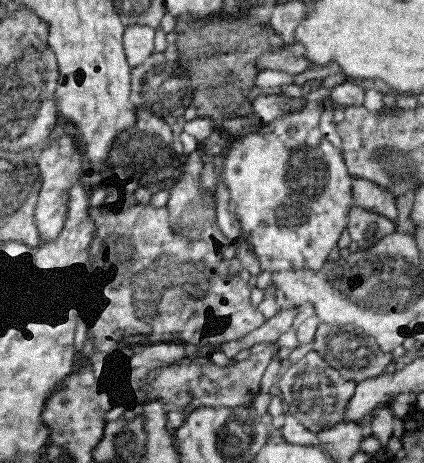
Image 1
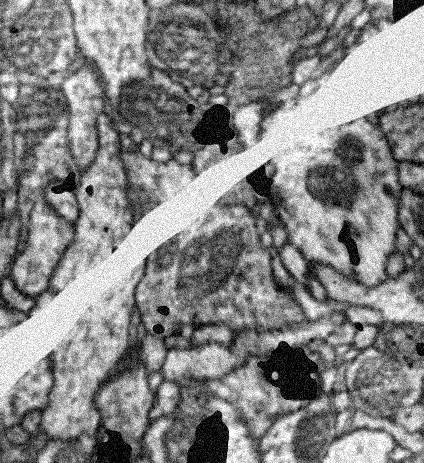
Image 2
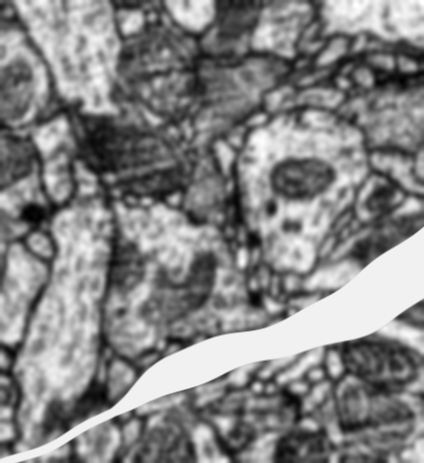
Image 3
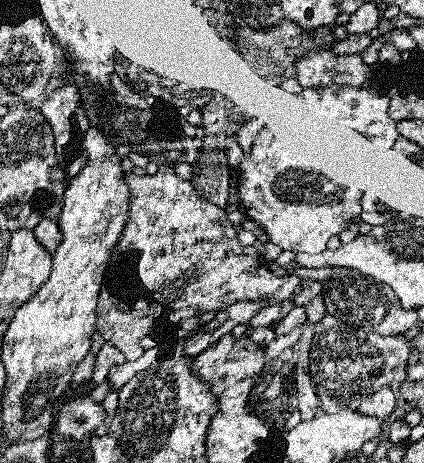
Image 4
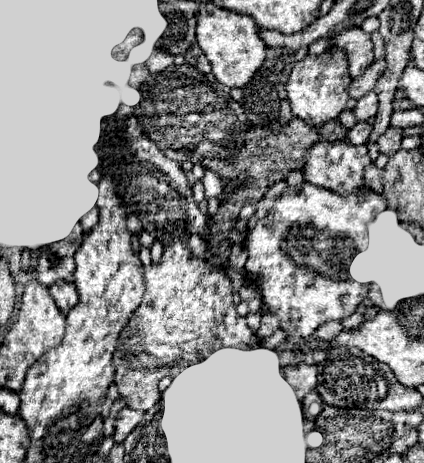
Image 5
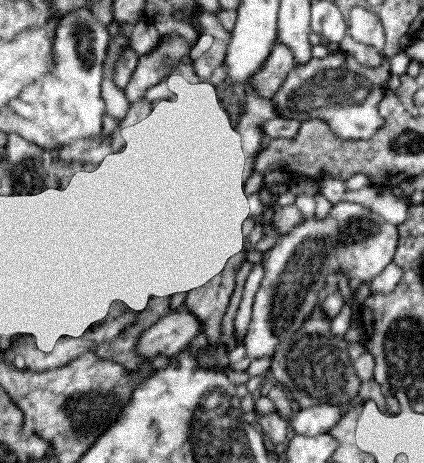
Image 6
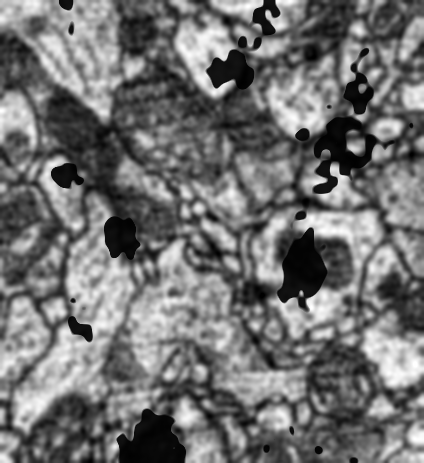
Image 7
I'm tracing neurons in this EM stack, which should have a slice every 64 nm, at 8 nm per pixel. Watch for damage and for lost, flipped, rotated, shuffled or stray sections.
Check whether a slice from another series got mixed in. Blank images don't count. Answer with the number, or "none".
6

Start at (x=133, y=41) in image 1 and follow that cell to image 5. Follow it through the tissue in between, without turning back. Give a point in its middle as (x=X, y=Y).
(x=157, y=60)

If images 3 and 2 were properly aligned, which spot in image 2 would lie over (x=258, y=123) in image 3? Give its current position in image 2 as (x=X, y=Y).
(x=294, y=100)

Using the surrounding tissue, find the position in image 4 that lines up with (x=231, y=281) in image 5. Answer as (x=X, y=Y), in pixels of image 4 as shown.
(x=233, y=212)

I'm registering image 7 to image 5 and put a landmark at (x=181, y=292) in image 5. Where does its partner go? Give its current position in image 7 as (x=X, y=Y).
(x=171, y=292)

